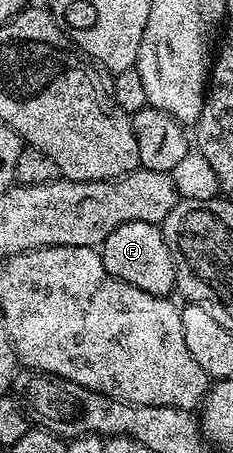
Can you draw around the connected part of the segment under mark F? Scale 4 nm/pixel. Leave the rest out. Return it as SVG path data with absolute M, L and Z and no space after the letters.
M127 222L111 234L99 245L103 258L103 266L115 278L127 282L131 286L139 286L139 290L147 290L147 294L168 297L177 287L175 262L171 258L171 250L165 241L165 233L158 225L151 222Z

